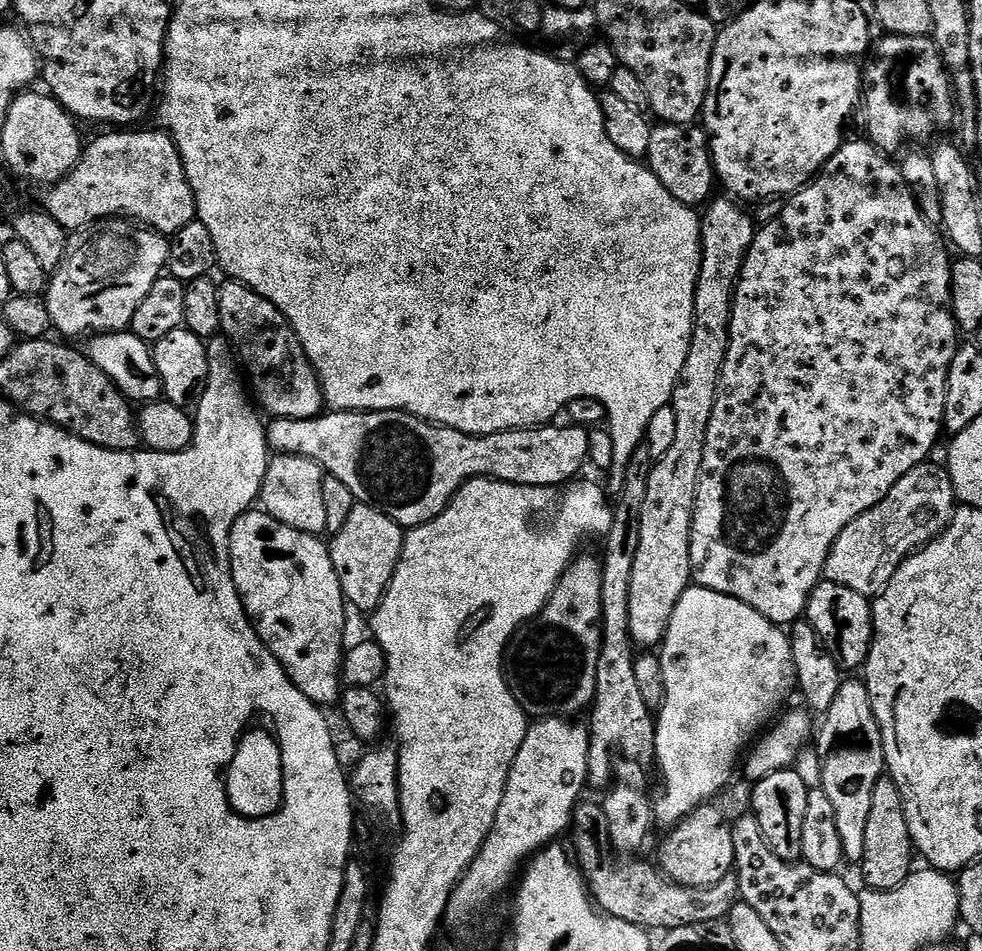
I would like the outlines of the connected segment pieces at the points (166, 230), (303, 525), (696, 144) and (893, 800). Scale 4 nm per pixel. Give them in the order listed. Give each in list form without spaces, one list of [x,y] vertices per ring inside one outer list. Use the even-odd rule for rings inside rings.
[[[108,130],[105,136],[98,137],[93,144],[91,141],[80,155],[76,169],[59,184],[45,191],[48,193],[44,196],[42,208],[50,214],[50,218],[54,218],[54,222],[69,230],[87,230],[102,220],[123,218],[171,238],[178,230],[182,230],[182,226],[190,226],[190,222],[197,219],[194,190],[172,137],[163,130],[128,131],[132,130]]]
[[[294,454],[273,455],[268,462],[266,478],[262,482],[259,503],[269,516],[278,518],[278,522],[294,530],[313,534],[327,533],[326,505],[322,498],[325,475],[323,466],[310,458]]]
[[[657,123],[650,134],[650,150],[646,163],[652,172],[688,208],[699,209],[713,199],[712,184],[717,183],[716,170],[712,166],[712,148],[703,127],[687,124]]]
[[[885,774],[880,777],[878,786],[874,786],[874,795],[870,801],[870,818],[866,821],[866,850],[863,860],[858,864],[858,868],[864,871],[865,882],[868,883],[865,885],[878,892],[894,890],[898,886],[902,886],[902,882],[906,882],[906,878],[914,871],[912,856],[914,857],[914,849],[910,838],[910,826],[906,826],[906,810],[902,802],[902,794],[891,776]]]

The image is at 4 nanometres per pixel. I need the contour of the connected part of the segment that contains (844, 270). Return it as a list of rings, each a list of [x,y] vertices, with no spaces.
[[[867,138],[851,140],[849,139],[841,144],[840,149],[824,163],[823,168],[820,169],[815,179],[805,184],[799,192],[787,197],[785,204],[788,205],[765,228],[763,225],[757,231],[754,242],[748,251],[748,256],[744,259],[744,265],[740,271],[740,280],[736,283],[736,296],[732,299],[732,321],[730,322],[728,353],[722,370],[718,398],[714,402],[714,414],[710,414],[710,426],[706,430],[706,450],[702,458],[700,485],[696,491],[696,509],[692,515],[690,562],[692,563],[693,581],[706,590],[714,590],[718,594],[738,598],[738,602],[746,602],[746,606],[758,610],[758,614],[765,616],[771,624],[781,626],[791,626],[807,613],[808,597],[824,580],[826,560],[830,558],[830,550],[834,546],[838,534],[842,534],[842,530],[846,530],[846,526],[850,526],[850,522],[854,522],[854,518],[858,518],[866,510],[878,506],[878,502],[882,502],[882,498],[886,498],[886,494],[890,494],[890,490],[894,490],[894,486],[902,477],[910,474],[910,470],[914,470],[931,457],[928,455],[935,450],[936,443],[939,442],[940,436],[942,437],[944,432],[944,411],[946,410],[946,390],[948,389],[948,379],[950,378],[950,366],[954,362],[954,354],[957,348],[962,343],[962,336],[956,327],[956,319],[952,313],[952,265],[954,256],[946,243],[945,237],[938,231],[937,225],[932,224],[922,214],[922,210],[918,206],[910,186],[906,186],[906,178],[900,173],[899,163],[889,153],[880,151]]]

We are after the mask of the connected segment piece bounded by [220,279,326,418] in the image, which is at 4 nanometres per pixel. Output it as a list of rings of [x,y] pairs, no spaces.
[[[233,279],[220,284],[220,305],[220,331],[235,348],[241,365],[246,369],[255,403],[265,413],[268,411],[272,418],[314,418],[321,415],[326,403],[320,376],[282,310],[250,286]]]

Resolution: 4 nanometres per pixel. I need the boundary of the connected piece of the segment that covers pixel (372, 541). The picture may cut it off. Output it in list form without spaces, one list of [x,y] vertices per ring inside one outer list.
[[[357,502],[350,510],[346,526],[338,530],[330,540],[330,551],[338,582],[344,591],[344,599],[360,612],[371,614],[384,600],[390,582],[396,573],[398,562],[402,558],[406,532],[394,518],[390,518],[373,504]]]

